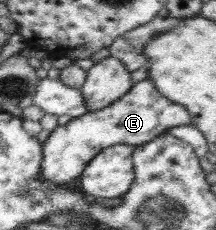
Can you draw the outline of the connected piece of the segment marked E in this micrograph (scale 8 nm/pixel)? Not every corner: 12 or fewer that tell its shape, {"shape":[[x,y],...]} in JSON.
{"shape":[[145,78],[57,126],[40,180],[67,186],[101,149],[190,123]]}

